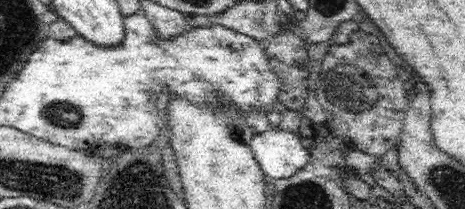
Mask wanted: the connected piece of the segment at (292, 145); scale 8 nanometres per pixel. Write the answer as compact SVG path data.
M271 126L267 131L255 134L250 146L260 168L271 181L291 177L309 161L309 149L301 144L297 131Z

